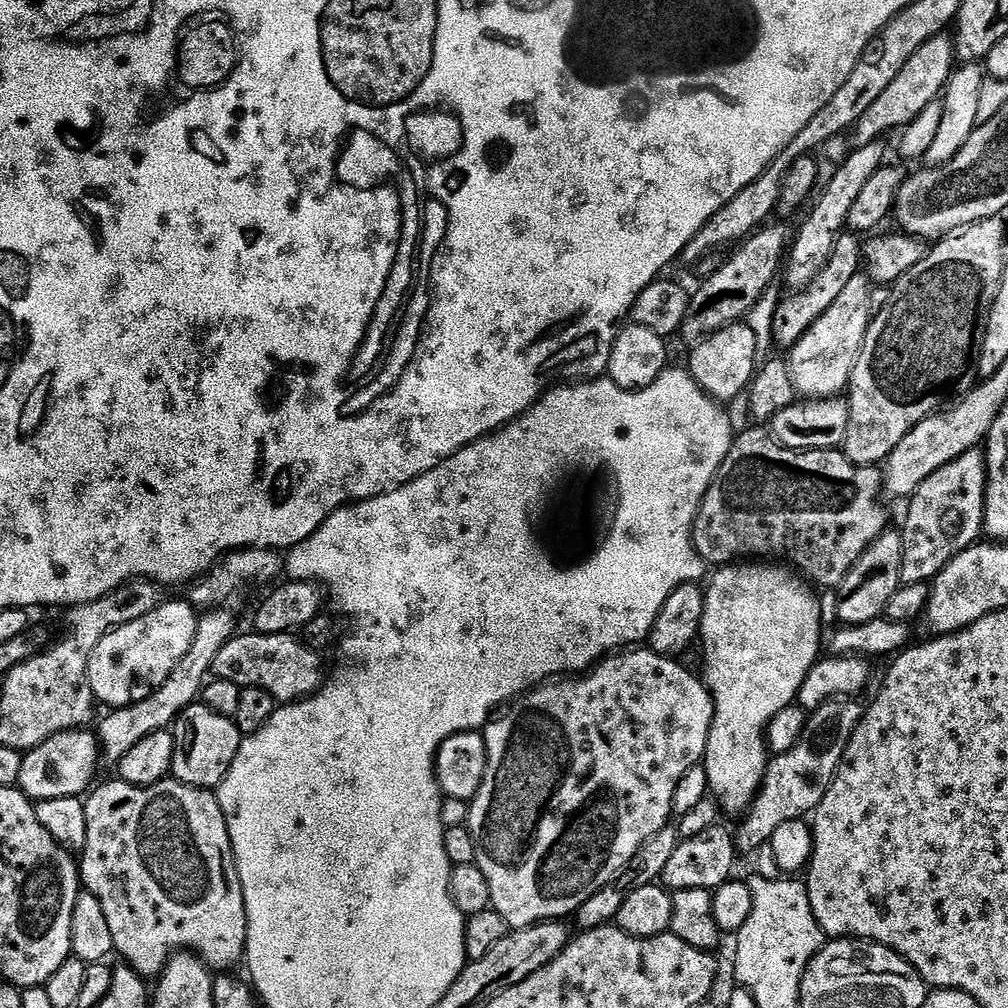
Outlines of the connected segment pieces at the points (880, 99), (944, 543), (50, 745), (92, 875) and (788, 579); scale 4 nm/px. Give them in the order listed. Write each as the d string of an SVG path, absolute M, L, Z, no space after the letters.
M937 34L920 43L903 62L888 86L877 92L873 100L865 105L854 124L857 141L870 144L890 128L903 129L915 119L921 108L941 95L953 71L954 44L949 37L947 40L944 34Z
M979 447L969 449L930 474L910 498L908 517L904 520L904 557L900 578L904 584L928 582L962 550L971 548L984 532L984 487L987 473L984 453Z
M53 731L52 735L45 736L41 744L23 753L24 761L18 770L16 784L33 802L68 796L83 797L94 784L92 766L96 760L96 752L98 756L98 746L93 731L92 733Z
M113 778L109 784L104 784L101 788L99 786L93 787L83 803L86 836L85 846L82 849L84 857L78 860L78 868L80 864L80 876L84 879L83 887L90 894L94 894L94 898L98 898L98 902L102 902L102 914L106 914L106 926L110 926L113 949L117 953L121 952L128 959L125 961L144 978L149 978L148 976L159 977L173 950L194 952L213 970L235 969L232 967L244 960L244 947L248 937L248 919L244 905L244 887L238 878L236 859L232 853L232 839L228 833L228 819L224 816L219 795L207 788L195 788L184 784L175 778L165 778L158 781L157 784L147 784L144 788L137 784L127 784L125 780L119 778Z
M731 562L729 564L717 567L709 575L704 590L704 608L698 633L698 640L704 643L704 672L702 679L708 686L708 693L712 696L714 710L716 713L712 718L710 732L707 734L707 746L704 750L702 761L705 774L707 775L708 788L721 809L728 815L745 813L755 798L759 786L762 783L766 765L766 755L764 756L764 744L766 745L766 727L769 721L777 712L783 708L789 707L796 700L795 696L799 694L800 687L804 684L804 679L817 667L820 652L820 604L816 601L816 596L811 592L813 589L791 567L783 566L779 568L776 562Z

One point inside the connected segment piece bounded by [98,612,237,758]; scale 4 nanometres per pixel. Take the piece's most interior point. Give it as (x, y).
(124, 727)

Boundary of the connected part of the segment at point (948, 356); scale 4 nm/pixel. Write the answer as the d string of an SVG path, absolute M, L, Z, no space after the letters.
M999 215L986 217L984 220L974 221L972 224L963 225L956 228L946 236L941 236L925 251L922 262L918 262L918 266L910 266L910 270L906 270L906 274L902 274L902 278L898 278L895 284L891 285L888 301L881 306L876 312L876 317L868 324L868 329L864 332L864 341L859 341L858 351L855 353L856 365L851 365L850 379L846 384L846 393L848 392L848 409L846 415L848 418L848 428L845 429L842 437L842 448L848 459L861 466L872 466L879 462L887 461L888 455L896 449L898 442L902 440L907 432L912 429L915 424L922 422L927 416L932 415L941 407L940 399L963 378L968 372L968 367L973 367L974 353L978 348L978 333L982 328L982 317L991 308L994 298L998 292L1000 279L1006 270L1004 264L1004 224Z

